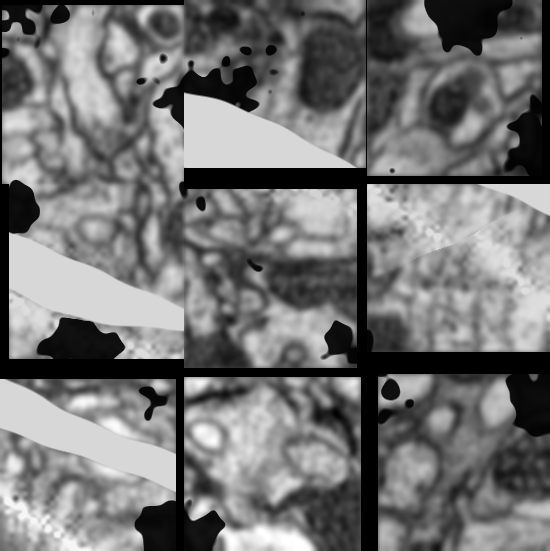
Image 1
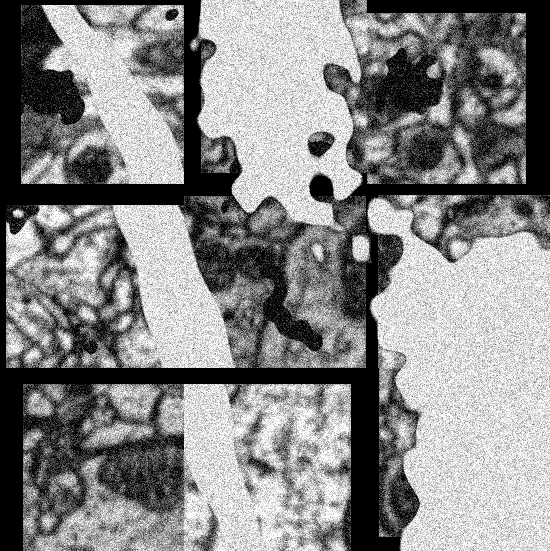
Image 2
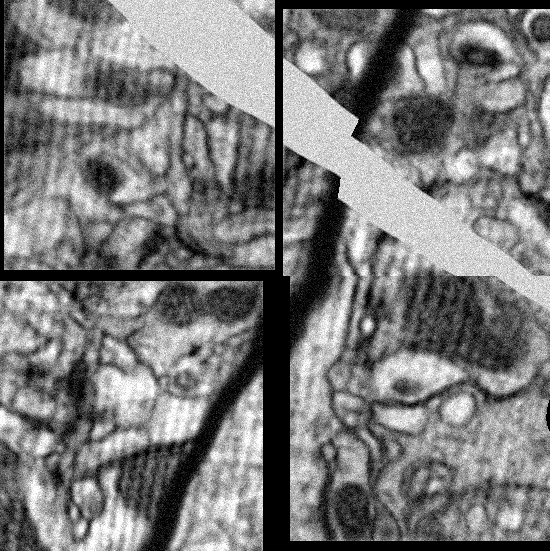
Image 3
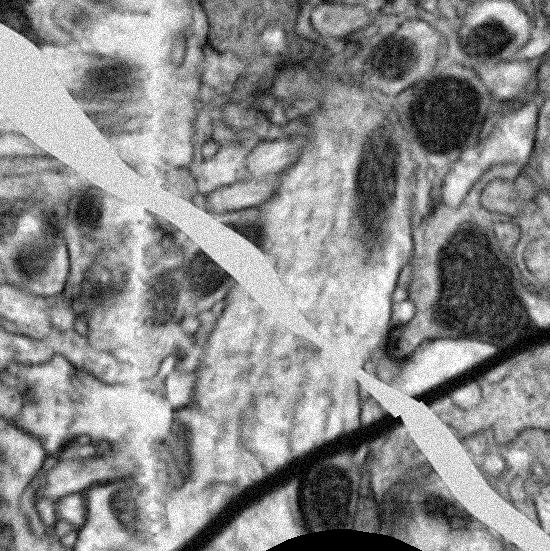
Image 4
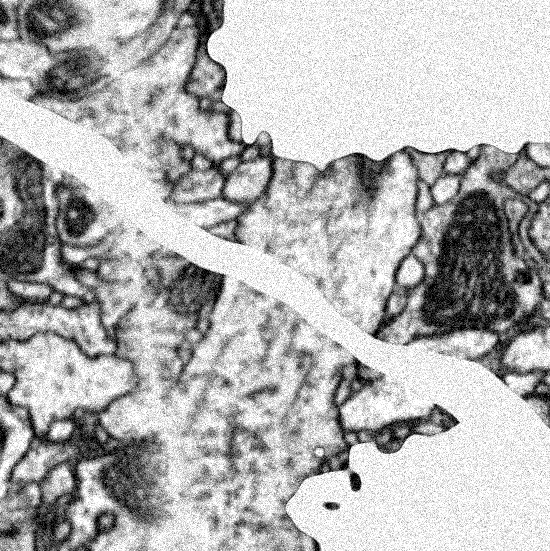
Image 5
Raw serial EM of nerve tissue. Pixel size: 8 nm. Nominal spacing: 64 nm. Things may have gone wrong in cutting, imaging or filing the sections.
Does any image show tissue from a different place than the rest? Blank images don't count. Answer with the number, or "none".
none

